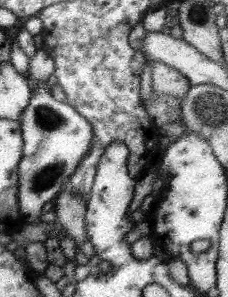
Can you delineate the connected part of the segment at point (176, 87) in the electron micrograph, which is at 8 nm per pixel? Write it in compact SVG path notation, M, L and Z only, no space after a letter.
M152 61L152 80L154 93L161 97L174 97L179 105L190 87L184 75L160 61Z

